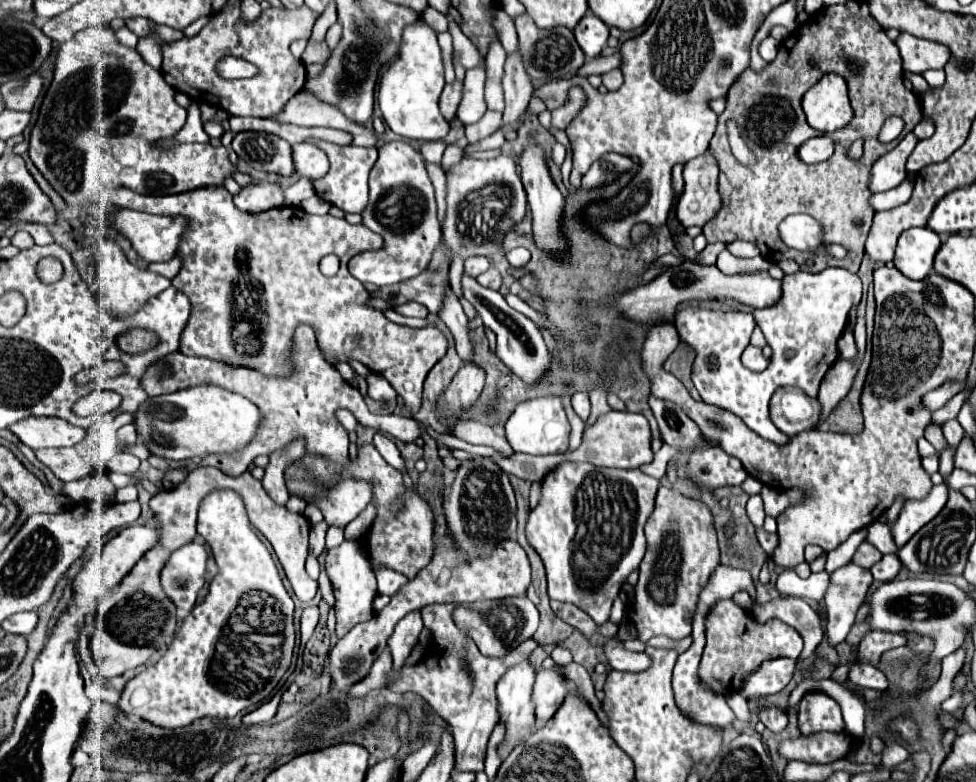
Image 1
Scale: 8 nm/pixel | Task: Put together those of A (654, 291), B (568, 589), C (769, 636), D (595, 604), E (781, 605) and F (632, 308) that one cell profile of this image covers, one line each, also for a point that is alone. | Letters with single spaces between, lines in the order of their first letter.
A F
B D
C
E

